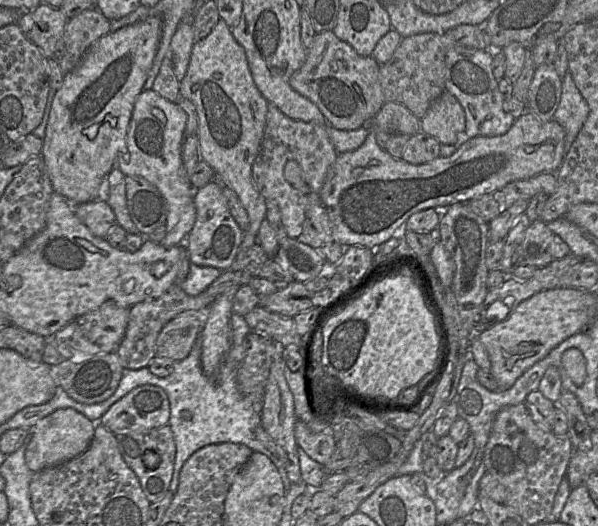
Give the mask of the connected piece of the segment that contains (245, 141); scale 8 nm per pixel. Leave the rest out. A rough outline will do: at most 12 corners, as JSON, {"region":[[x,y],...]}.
{"region":[[220,18],[193,45],[180,97],[196,108],[201,159],[237,194],[266,219],[252,166],[269,102]]}

